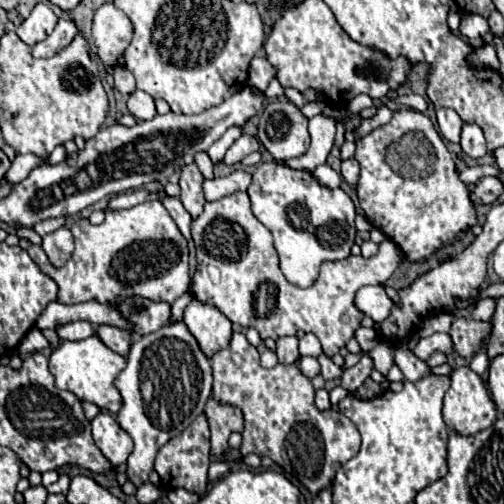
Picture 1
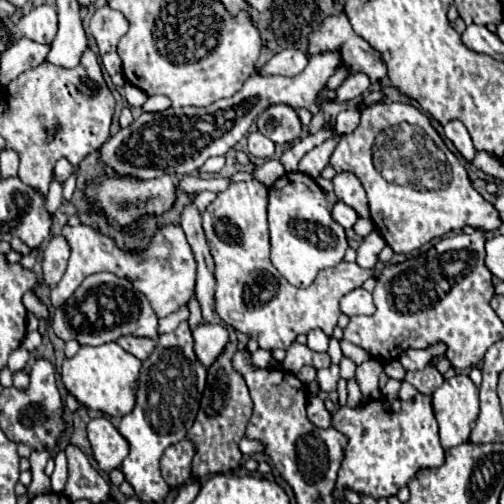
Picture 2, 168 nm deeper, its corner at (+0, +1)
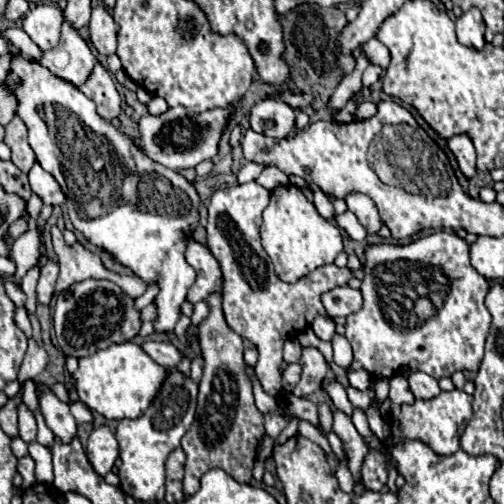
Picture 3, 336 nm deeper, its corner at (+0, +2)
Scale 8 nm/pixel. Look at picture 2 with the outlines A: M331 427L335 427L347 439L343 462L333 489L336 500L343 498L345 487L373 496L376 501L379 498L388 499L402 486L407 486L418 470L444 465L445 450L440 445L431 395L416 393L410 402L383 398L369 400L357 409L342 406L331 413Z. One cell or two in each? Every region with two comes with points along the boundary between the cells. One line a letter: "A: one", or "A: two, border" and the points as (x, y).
A: one

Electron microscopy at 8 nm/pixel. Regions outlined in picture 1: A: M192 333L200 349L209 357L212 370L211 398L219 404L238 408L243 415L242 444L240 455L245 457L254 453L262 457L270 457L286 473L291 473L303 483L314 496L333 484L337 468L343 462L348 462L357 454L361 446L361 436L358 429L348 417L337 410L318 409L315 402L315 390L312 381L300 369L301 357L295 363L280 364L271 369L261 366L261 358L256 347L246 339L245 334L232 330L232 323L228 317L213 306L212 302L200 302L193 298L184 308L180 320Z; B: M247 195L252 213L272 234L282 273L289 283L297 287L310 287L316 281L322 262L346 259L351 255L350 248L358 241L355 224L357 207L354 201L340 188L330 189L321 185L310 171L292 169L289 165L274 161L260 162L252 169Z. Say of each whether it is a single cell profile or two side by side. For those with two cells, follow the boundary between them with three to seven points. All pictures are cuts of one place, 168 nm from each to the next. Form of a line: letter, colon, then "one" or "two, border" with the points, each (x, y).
A: two, border (232, 331), (227, 344), (216, 350), (209, 357)
B: one

